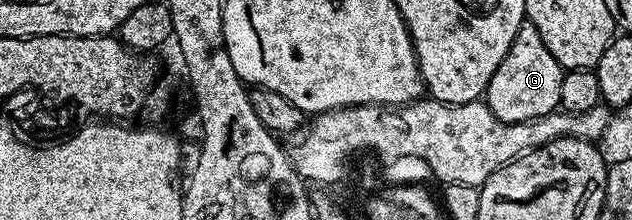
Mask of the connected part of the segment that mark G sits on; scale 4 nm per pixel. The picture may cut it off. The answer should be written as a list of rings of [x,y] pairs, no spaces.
[[[523,20],[516,31],[516,39],[512,39],[512,47],[508,47],[508,55],[496,67],[496,75],[488,83],[484,100],[496,119],[508,123],[520,123],[528,119],[536,119],[540,115],[555,112],[560,106],[560,83],[563,68],[556,59],[552,59],[552,51],[544,47],[544,39],[540,39],[540,31],[532,27],[532,23]]]

